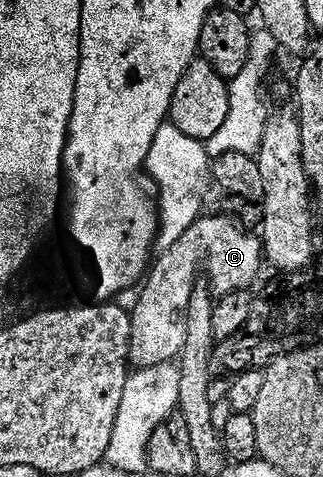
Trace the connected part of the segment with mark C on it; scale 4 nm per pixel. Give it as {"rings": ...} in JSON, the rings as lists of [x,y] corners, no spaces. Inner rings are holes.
{"rings":[[[199,218],[188,232],[184,232],[184,236],[180,236],[180,240],[176,240],[176,244],[172,244],[172,248],[159,256],[145,275],[138,303],[130,310],[130,366],[139,371],[173,363],[181,355],[184,336],[188,336],[188,300],[192,300],[192,292],[199,285],[198,269],[205,258],[213,293],[218,296],[250,290],[264,267],[261,237],[257,233],[249,234],[230,218]]]}

